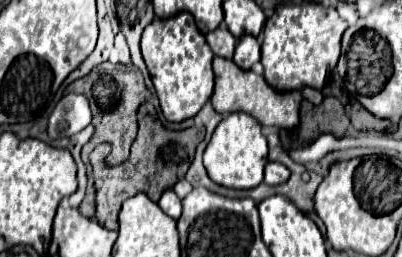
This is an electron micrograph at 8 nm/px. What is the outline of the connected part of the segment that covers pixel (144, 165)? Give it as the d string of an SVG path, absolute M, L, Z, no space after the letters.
M145 106L139 108L137 116L139 116L139 134L131 146L131 156L127 162L123 162L119 166L103 164L101 146L95 148L89 156L91 166L93 166L93 176L95 176L95 188L97 188L97 214L95 214L95 218L101 226L105 226L109 230L119 228L117 216L119 216L121 204L127 198L131 198L139 192L145 192L153 202L157 202L163 190L173 188L173 184L187 174L189 164L193 162L193 156L195 156L195 148L199 144L197 128L187 128L187 130L179 130L179 132L169 130L161 124L161 120L147 114Z

